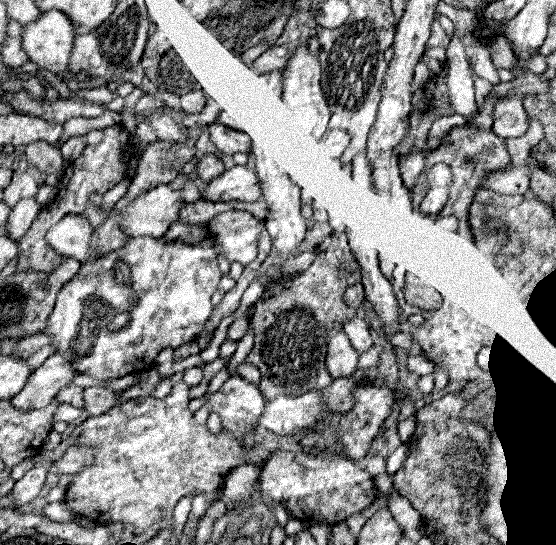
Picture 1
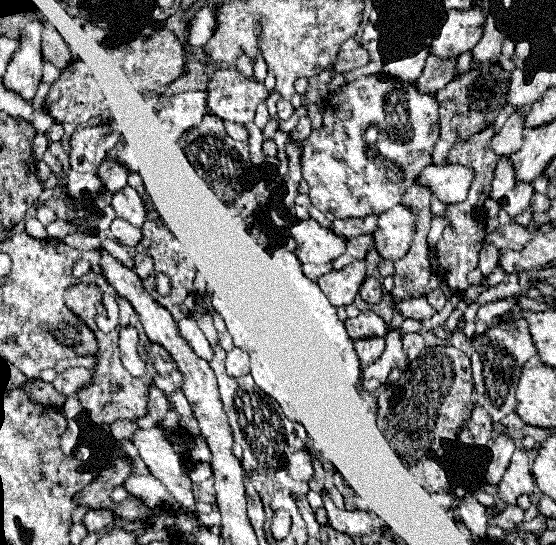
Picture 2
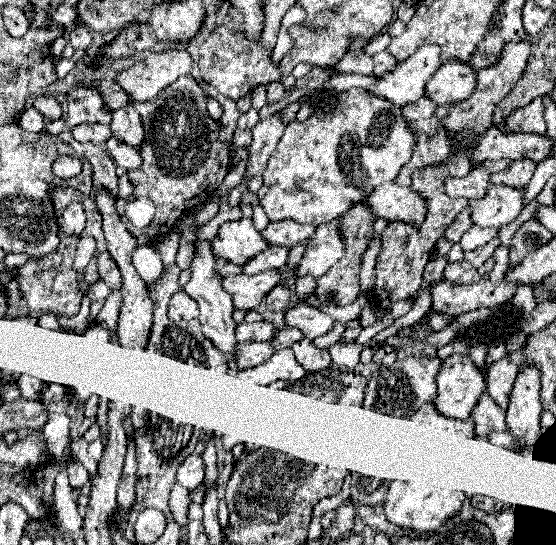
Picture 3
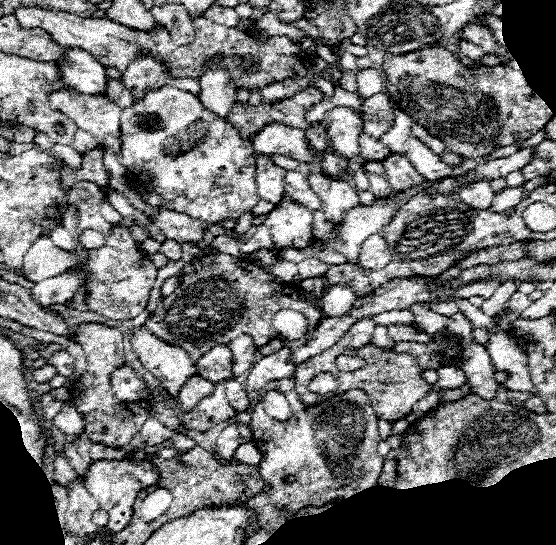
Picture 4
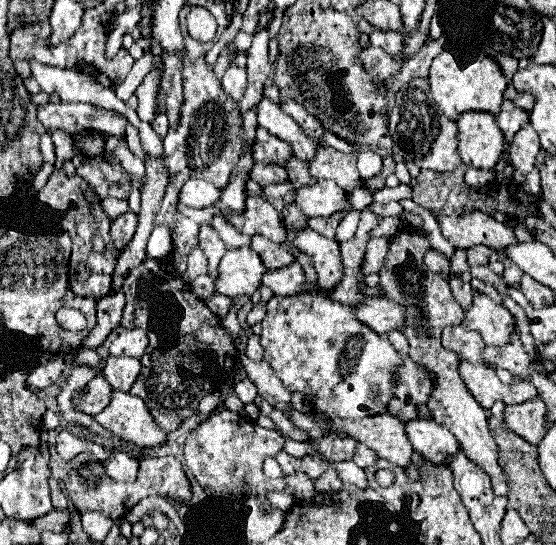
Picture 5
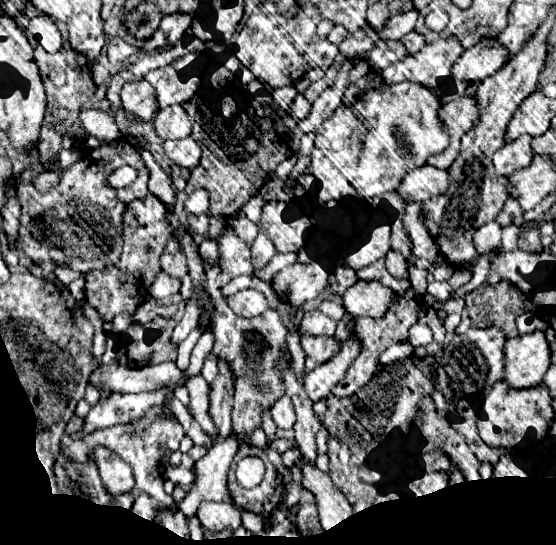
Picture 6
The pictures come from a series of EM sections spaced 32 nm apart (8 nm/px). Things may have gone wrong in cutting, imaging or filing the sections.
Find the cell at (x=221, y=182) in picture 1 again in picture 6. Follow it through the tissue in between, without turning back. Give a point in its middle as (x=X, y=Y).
(x=298, y=284)

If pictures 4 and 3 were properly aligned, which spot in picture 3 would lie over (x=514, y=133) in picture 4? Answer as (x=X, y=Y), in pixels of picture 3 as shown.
(x=236, y=529)

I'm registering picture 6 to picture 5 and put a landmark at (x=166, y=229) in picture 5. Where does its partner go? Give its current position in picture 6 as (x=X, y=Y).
(x=217, y=267)

